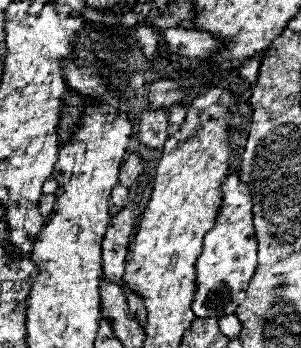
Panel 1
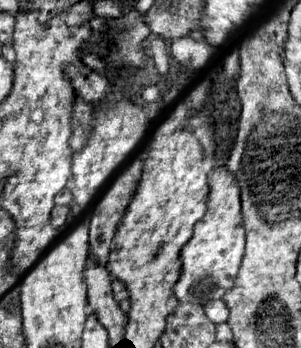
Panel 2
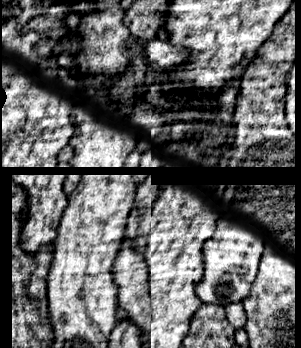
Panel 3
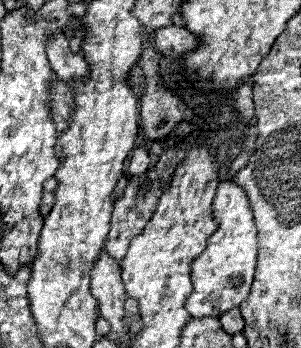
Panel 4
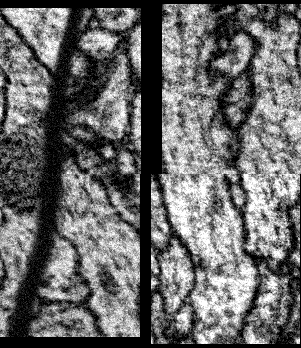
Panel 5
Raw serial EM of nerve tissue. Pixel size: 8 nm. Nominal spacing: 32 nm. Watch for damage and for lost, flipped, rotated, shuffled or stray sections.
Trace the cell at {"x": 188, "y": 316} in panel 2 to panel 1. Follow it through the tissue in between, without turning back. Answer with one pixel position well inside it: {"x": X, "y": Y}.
{"x": 205, "y": 347}

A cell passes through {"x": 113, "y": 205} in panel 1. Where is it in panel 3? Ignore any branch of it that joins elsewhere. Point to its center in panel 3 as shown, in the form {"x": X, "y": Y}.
{"x": 133, "y": 161}

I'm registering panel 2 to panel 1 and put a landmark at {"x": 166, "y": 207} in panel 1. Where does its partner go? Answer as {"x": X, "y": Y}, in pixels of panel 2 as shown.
{"x": 155, "y": 196}

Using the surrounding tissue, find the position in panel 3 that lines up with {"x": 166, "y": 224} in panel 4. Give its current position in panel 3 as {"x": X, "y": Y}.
{"x": 175, "y": 209}

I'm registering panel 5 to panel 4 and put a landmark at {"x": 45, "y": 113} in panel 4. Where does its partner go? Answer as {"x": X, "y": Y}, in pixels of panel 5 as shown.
{"x": 249, "y": 113}

